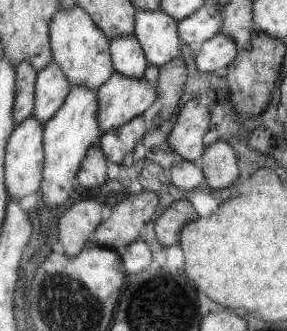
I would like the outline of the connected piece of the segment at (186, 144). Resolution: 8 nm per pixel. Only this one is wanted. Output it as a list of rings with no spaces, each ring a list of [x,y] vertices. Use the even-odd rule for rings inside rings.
[[[188,100],[176,113],[177,122],[167,137],[168,147],[184,160],[196,162],[202,156],[202,136],[208,130],[209,110],[201,100]]]

